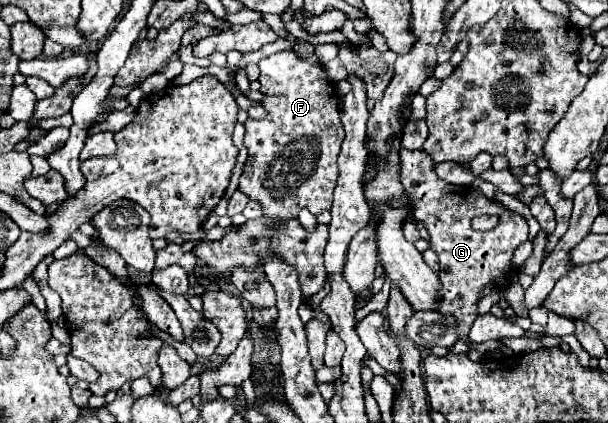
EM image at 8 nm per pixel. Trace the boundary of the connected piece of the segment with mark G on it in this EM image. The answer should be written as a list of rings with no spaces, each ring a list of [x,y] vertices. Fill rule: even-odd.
[[[405,147],[399,149],[401,155],[401,183],[411,199],[411,209],[415,221],[421,221],[429,231],[429,245],[439,255],[441,271],[441,289],[437,295],[437,309],[441,313],[453,313],[459,321],[459,339],[465,341],[471,323],[477,319],[477,301],[479,289],[487,283],[495,283],[497,287],[505,287],[507,279],[513,273],[511,257],[513,251],[527,241],[529,227],[527,219],[519,213],[505,211],[479,195],[473,187],[455,187],[451,183],[443,183],[437,179],[433,171],[433,159],[425,151],[409,151]],[[479,215],[497,215],[497,227],[489,231],[475,231],[471,221]]]

